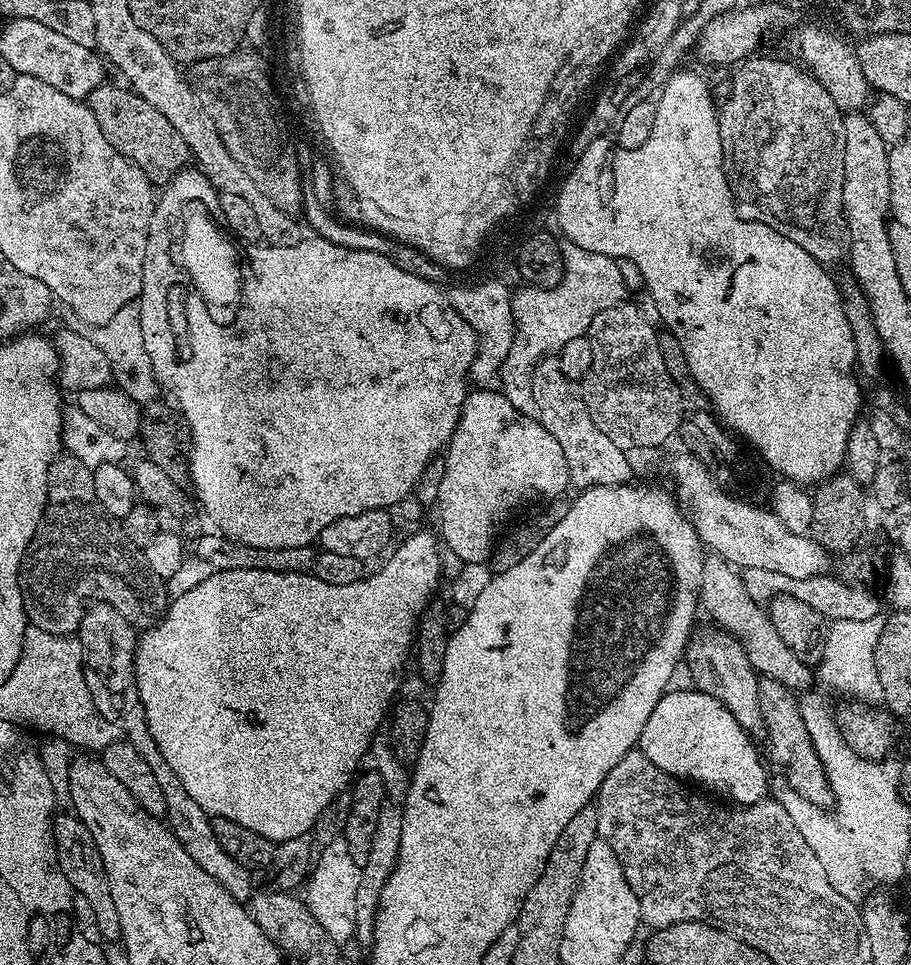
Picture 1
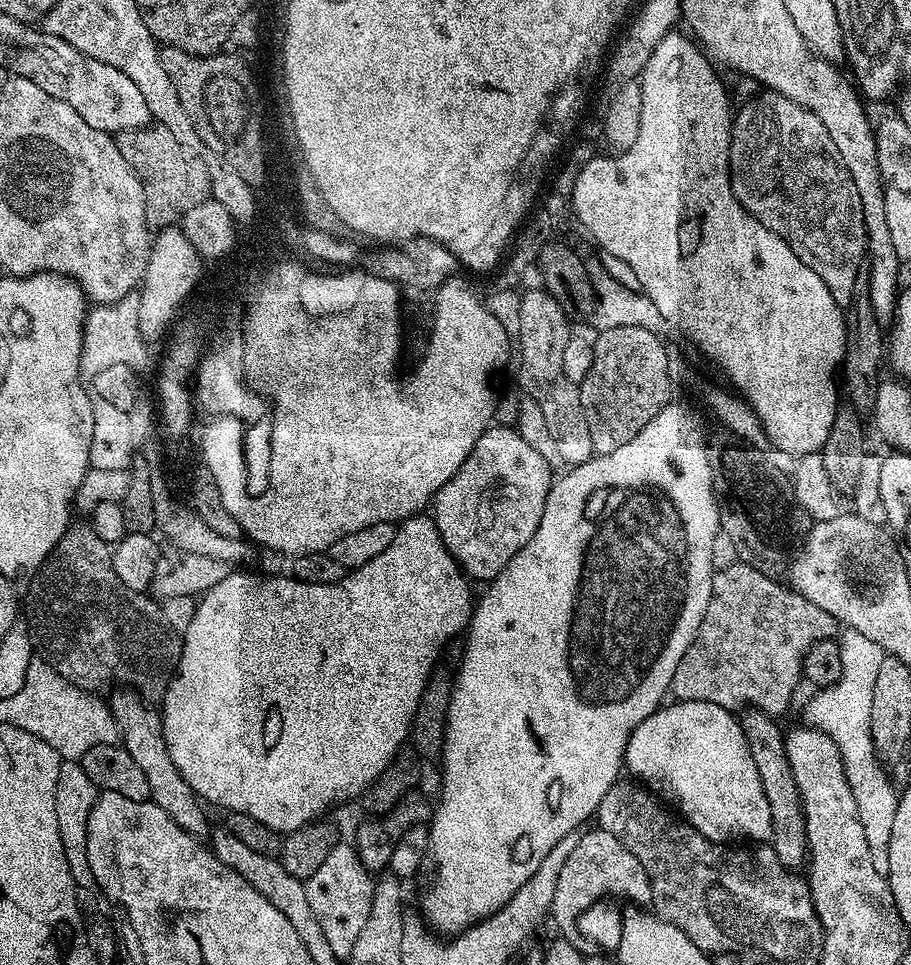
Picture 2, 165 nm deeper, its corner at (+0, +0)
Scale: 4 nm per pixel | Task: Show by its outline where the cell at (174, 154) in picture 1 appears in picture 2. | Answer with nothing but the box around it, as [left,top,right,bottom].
[114,123,212,229]

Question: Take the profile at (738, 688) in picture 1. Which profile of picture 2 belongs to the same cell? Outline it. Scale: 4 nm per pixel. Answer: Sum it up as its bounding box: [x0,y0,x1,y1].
[741,709,808,869]

